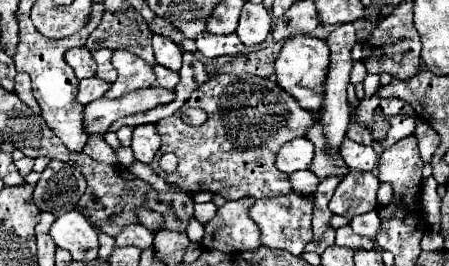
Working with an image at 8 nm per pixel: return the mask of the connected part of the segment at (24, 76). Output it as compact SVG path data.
M18 73L18 75L16 75L16 95L18 95L20 101L26 103L32 111L40 113L40 107L38 107L34 95L32 95L32 85L30 85L28 73Z

